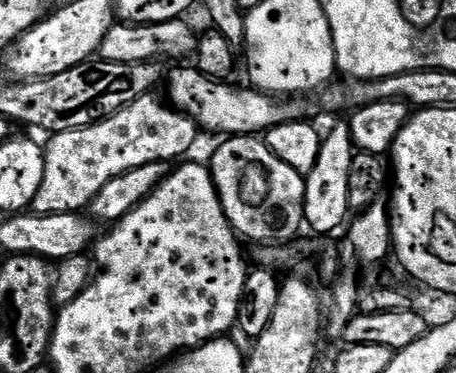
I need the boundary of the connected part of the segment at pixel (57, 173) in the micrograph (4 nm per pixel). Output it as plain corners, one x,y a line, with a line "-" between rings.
157,95
135,99
127,107
82,129
52,134
44,146
45,174
33,199
32,212
43,215
81,213
115,175
147,167
147,163
176,162
197,141
199,126

